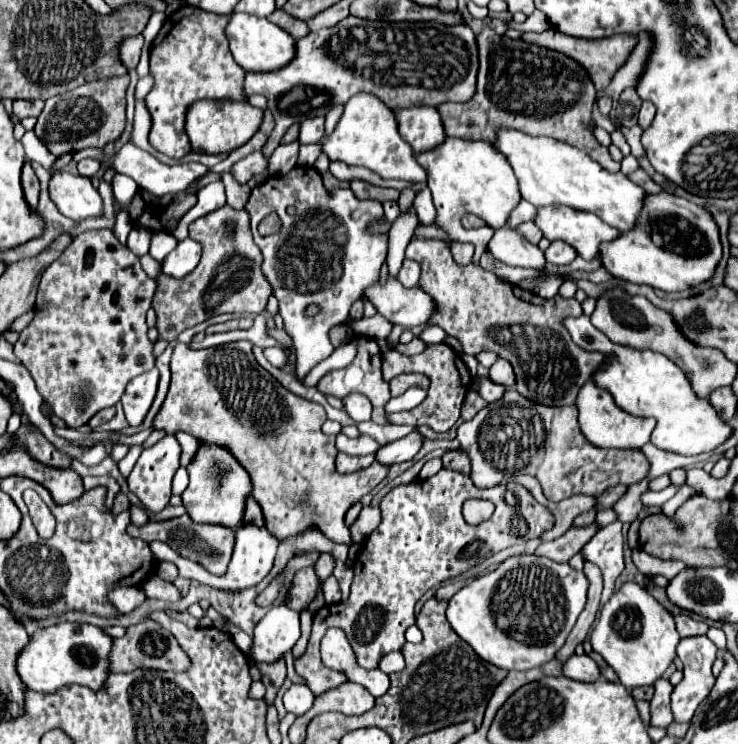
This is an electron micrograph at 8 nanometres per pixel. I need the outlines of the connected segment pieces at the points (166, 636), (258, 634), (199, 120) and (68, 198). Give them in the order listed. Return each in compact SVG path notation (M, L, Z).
M141 622L137 626L129 626L123 638L113 640L113 648L109 652L109 672L129 672L135 668L153 668L153 670L173 670L181 672L189 668L189 656L177 646L177 640L169 630L157 626L157 622Z
M285 602L271 608L255 626L253 646L251 646L251 664L273 664L281 660L299 640L297 634L299 612L289 610Z
M197 100L187 108L185 132L191 140L193 152L199 154L223 154L233 152L259 130L263 120L263 110L253 108L247 100L219 102L219 100Z
M71 172L53 174L49 182L49 198L63 216L75 222L81 222L87 216L101 216L101 196L85 176Z

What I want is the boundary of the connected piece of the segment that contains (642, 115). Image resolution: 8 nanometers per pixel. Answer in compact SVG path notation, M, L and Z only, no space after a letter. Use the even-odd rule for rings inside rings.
M643 102L641 110L639 110L639 126L645 130L651 124L653 118L655 118L655 106L653 106L653 102Z

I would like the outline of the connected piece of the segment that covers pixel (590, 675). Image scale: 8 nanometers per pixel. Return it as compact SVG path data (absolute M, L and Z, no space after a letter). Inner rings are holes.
M575 654L573 658L569 658L569 662L565 662L563 676L577 680L577 682L595 682L595 680L599 680L601 674L599 674L597 664L587 654L583 654L583 656Z

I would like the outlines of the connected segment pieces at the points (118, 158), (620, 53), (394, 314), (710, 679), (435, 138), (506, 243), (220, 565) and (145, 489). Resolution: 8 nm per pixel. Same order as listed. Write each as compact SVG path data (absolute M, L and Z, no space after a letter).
M131 142L125 144L125 146L123 146L119 152L115 152L113 156L107 156L103 148L85 148L85 150L79 150L79 152L73 154L73 162L79 162L79 160L83 160L83 158L99 160L101 166L107 166L107 168L115 170L117 174L125 174L125 176L133 178L133 180L139 184L139 188L149 190L149 192L155 194L155 196L163 196L163 194L169 194L169 192L187 190L187 186L189 186L193 180L201 178L203 174L209 172L209 168L203 166L203 164L173 164L173 166L167 166L167 164L159 162L155 156L151 156L149 152L145 152L145 150L137 148L135 144L131 144Z
M551 28L543 34L523 34L523 42L533 42L537 46L545 46L549 50L561 50L563 54L573 56L573 60L579 60L581 66L585 66L585 70L589 70L589 76L593 78L593 84L601 92L609 86L615 72L627 62L631 50L637 44L637 36L635 34L615 34L615 36L601 38L601 40L585 40L585 38L571 38L571 36L561 34L561 32Z
M389 276L387 282L375 282L363 292L375 310L393 324L403 328L425 326L435 306L433 300L421 288L405 288L397 278Z
M707 636L683 638L677 646L677 656L683 660L685 678L673 690L673 716L677 722L691 722L697 706L715 684L711 666L717 658L717 646Z
M415 106L393 110L401 138L411 144L413 150L425 152L439 146L445 140L445 130L441 126L437 108Z
M511 228L495 230L487 248L497 260L509 266L521 266L521 268L545 266L545 256L539 250L539 246L527 242L527 238L521 238L521 234Z
M183 514L179 518L171 518L171 520L161 520L161 522L149 520L143 526L129 524L127 530L129 530L129 534L133 534L133 538L145 540L145 542L161 540L161 542L169 544L177 554L181 554L183 558L189 558L193 562L199 562L205 570L209 570L215 576L225 574L229 558L233 554L233 542L235 542L233 530L225 530L223 526L197 526L195 522L191 522L189 514Z
M165 436L161 442L141 452L133 472L127 478L129 490L153 514L161 512L169 504L171 480L179 468L179 456L179 442Z

